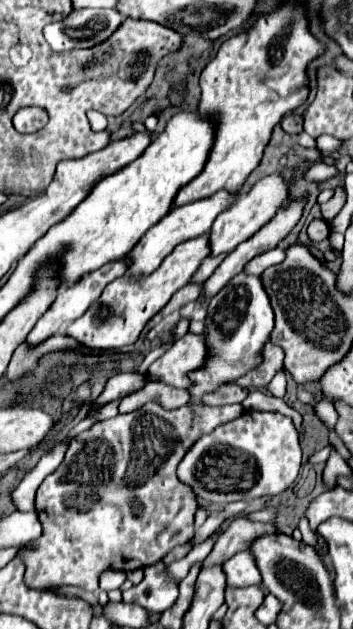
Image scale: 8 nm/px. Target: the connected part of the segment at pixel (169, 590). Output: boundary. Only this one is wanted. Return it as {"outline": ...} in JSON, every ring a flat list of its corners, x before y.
{"outline":[[156,562,144,568,144,580,122,594,124,602,138,604,148,612,164,612,178,598,178,584,166,576,166,564]]}

